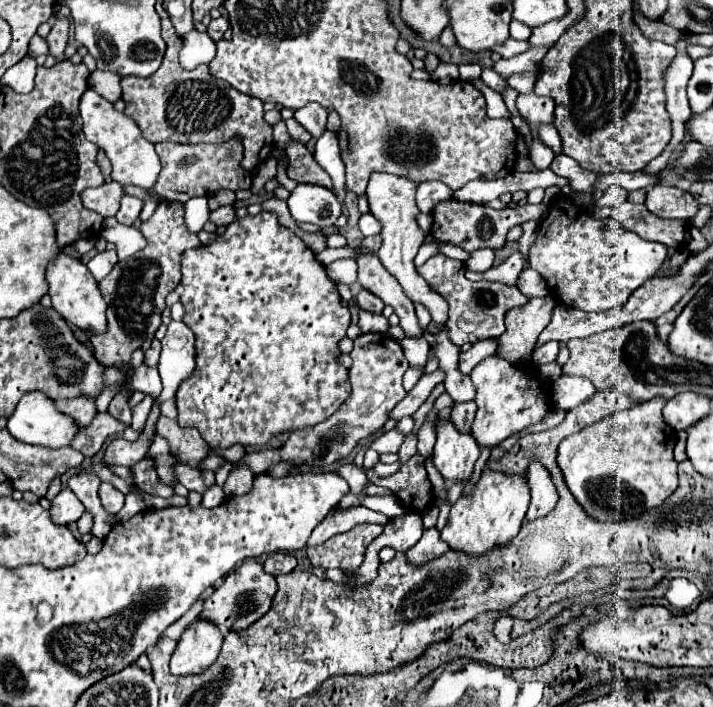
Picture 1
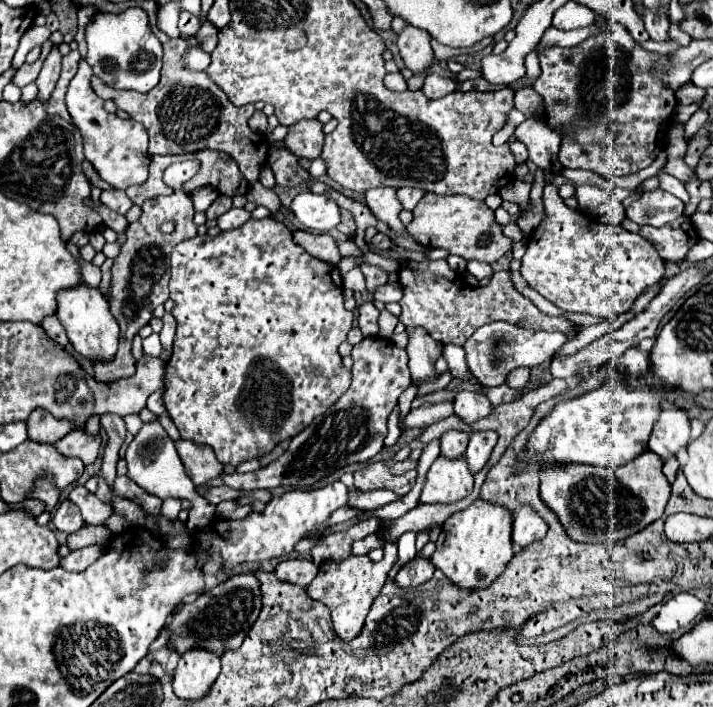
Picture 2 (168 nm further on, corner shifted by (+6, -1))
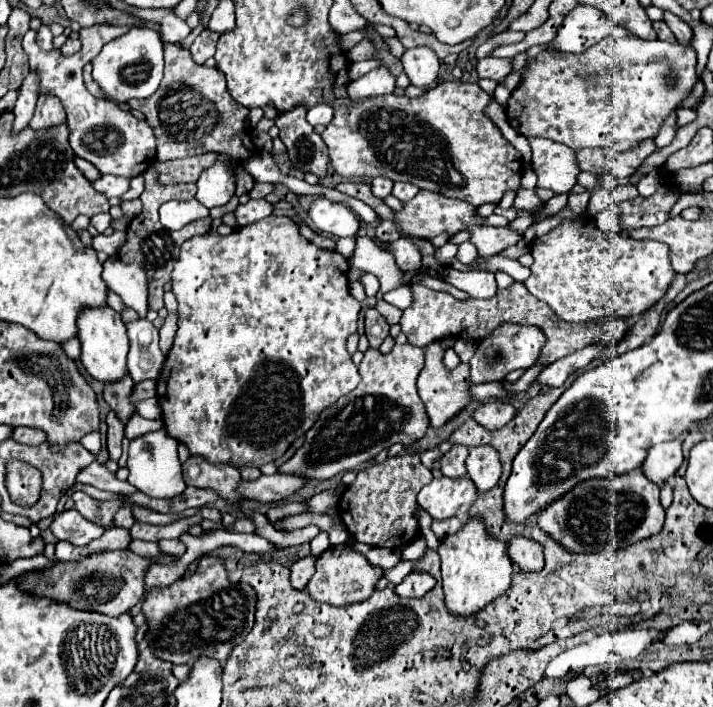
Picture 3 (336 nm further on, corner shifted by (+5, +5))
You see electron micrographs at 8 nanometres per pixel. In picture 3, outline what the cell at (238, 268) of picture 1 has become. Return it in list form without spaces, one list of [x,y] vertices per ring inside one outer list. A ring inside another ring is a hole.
[[[271,215],[253,225],[237,227],[231,235],[225,237],[211,233],[211,235],[199,235],[187,239],[181,245],[181,255],[171,273],[173,293],[179,301],[179,329],[175,335],[175,343],[163,363],[161,375],[157,379],[157,399],[163,411],[161,415],[163,415],[165,431],[173,439],[185,443],[191,455],[201,455],[209,463],[227,463],[237,469],[243,469],[243,467],[261,467],[265,463],[275,461],[277,457],[283,457],[289,445],[313,427],[313,423],[317,421],[323,409],[331,407],[339,397],[351,393],[359,383],[357,365],[351,361],[345,343],[347,337],[357,331],[361,303],[353,299],[349,293],[347,273],[349,273],[349,261],[341,253],[319,249],[313,243],[309,243],[305,237],[301,237],[299,227],[289,217]]]

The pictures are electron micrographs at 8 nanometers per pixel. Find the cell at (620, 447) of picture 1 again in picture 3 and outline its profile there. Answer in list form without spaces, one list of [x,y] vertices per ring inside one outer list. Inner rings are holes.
[[[641,469],[615,479],[591,479],[579,483],[537,515],[537,525],[571,553],[599,553],[601,549],[623,549],[661,531],[665,511],[659,503],[659,487],[649,483]]]

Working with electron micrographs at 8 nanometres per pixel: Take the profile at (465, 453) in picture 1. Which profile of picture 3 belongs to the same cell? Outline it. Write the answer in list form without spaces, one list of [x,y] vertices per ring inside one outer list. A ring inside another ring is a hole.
[[[469,477],[433,479],[417,495],[417,503],[421,505],[421,509],[425,509],[435,521],[445,521],[449,517],[467,513],[475,499],[477,489],[473,481],[469,481]]]

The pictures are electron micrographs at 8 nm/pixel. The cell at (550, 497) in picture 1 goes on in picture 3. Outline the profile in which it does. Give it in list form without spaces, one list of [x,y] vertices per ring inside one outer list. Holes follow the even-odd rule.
[[[525,537],[511,539],[507,553],[517,571],[533,573],[543,569],[543,547],[533,539],[525,539]]]

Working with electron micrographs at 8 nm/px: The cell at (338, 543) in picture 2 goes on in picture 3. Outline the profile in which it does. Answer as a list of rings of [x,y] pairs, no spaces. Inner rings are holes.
[[[417,455],[389,457],[381,465],[373,465],[369,469],[359,471],[353,485],[343,491],[337,503],[341,521],[359,543],[371,547],[399,549],[401,545],[407,545],[417,539],[417,533],[421,535],[417,517],[419,507],[415,497],[429,481],[433,481],[433,475]]]

